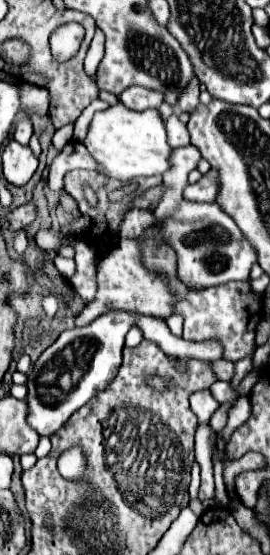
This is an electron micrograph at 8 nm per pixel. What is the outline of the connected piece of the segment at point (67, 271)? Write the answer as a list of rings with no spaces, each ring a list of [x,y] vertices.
[[[56,257],[54,265],[56,265],[56,269],[60,271],[60,275],[62,275],[66,281],[70,281],[70,279],[72,279],[72,275],[74,275],[74,271],[76,271],[76,263],[74,263],[74,259]]]

